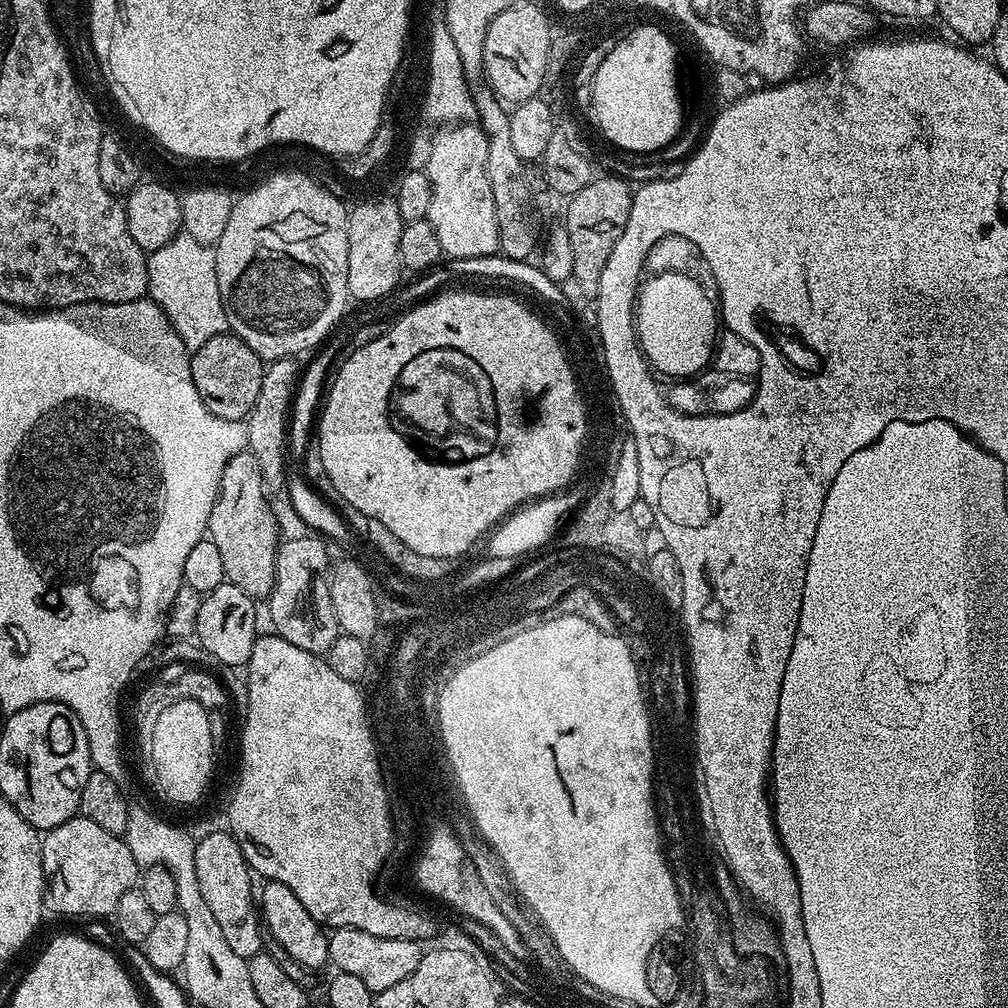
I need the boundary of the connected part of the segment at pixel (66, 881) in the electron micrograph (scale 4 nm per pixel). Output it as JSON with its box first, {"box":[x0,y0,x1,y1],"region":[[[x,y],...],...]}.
{"box":[40,814,138,917],"region":[[[79,814],[62,822],[62,826],[47,829],[40,842],[40,853],[50,908],[52,904],[53,910],[64,916],[111,917],[118,898],[138,880],[138,865],[128,843]]]}

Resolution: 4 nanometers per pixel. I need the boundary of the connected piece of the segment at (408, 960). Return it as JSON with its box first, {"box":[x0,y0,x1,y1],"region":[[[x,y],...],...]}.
{"box":[328,928,425,993],"region":[[[334,928],[328,937],[328,959],[336,972],[355,974],[372,993],[387,990],[402,978],[410,978],[418,970],[418,962],[424,957],[425,949],[417,941],[402,938],[378,938],[357,928]]]}

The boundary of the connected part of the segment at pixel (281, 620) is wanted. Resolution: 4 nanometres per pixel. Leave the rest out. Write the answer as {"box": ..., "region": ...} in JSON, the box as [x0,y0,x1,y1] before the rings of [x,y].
{"box":[266,535,342,654],"region":[[[319,535],[310,538],[281,539],[276,550],[276,577],[272,592],[266,598],[268,616],[272,619],[275,635],[286,642],[317,654],[327,654],[330,646],[342,634],[338,618],[334,614],[334,602],[330,602],[330,560],[328,548]]]}

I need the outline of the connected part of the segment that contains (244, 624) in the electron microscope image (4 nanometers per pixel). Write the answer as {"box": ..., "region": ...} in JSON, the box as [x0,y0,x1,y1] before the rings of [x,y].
{"box":[195,582,258,670],"region":[[[227,582],[219,584],[214,590],[203,593],[203,600],[198,609],[195,639],[201,648],[205,648],[218,662],[222,662],[228,670],[247,665],[250,654],[254,650],[254,642],[258,635],[256,629],[256,604],[253,597],[247,596],[238,586]]]}

